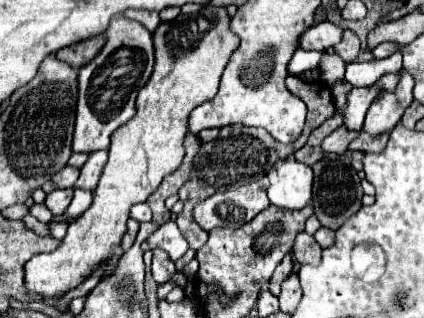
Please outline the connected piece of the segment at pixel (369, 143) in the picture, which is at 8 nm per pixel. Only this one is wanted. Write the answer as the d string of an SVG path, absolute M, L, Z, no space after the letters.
M361 131L361 135L349 145L349 151L363 151L363 153L381 153L383 149L385 149L385 145L387 145L387 139L389 139L389 135L385 133L385 135L381 135L381 137L377 137L377 139L371 139L369 137L369 133L365 133L365 131Z

